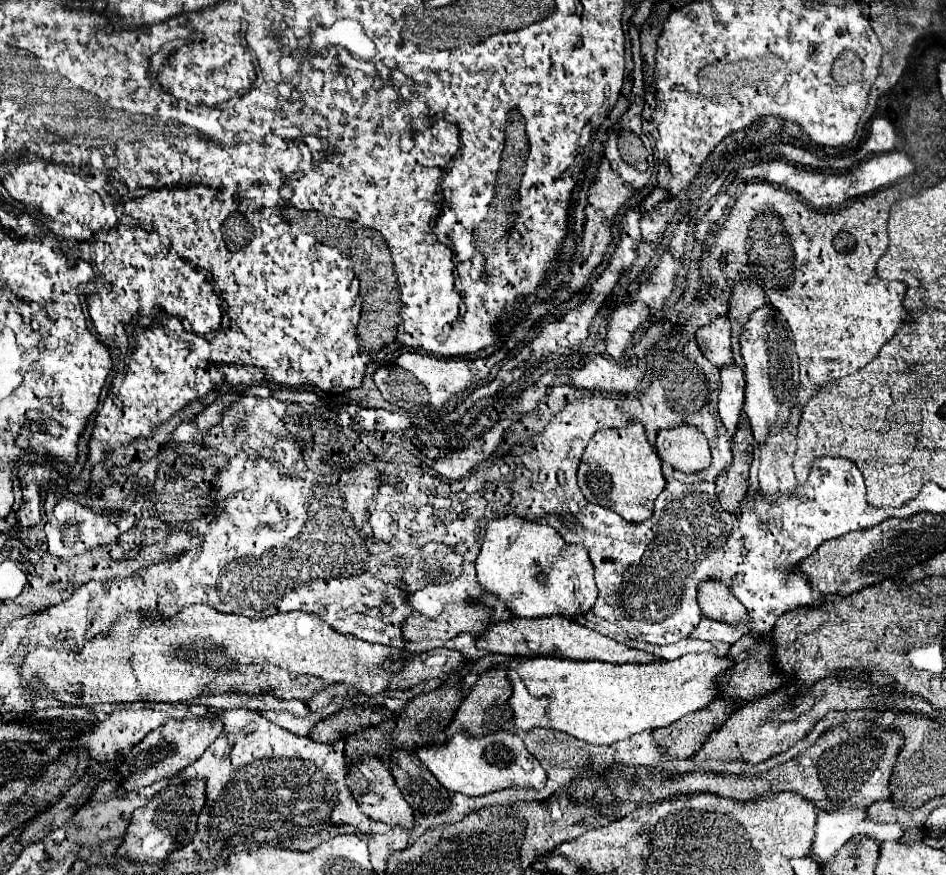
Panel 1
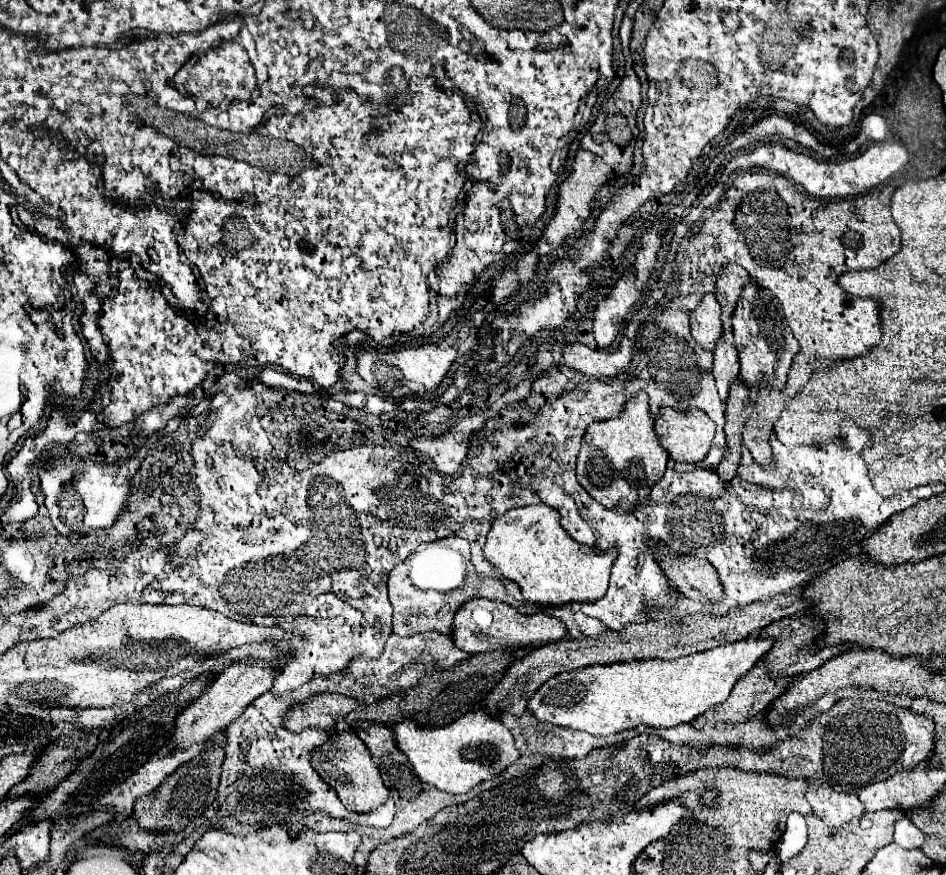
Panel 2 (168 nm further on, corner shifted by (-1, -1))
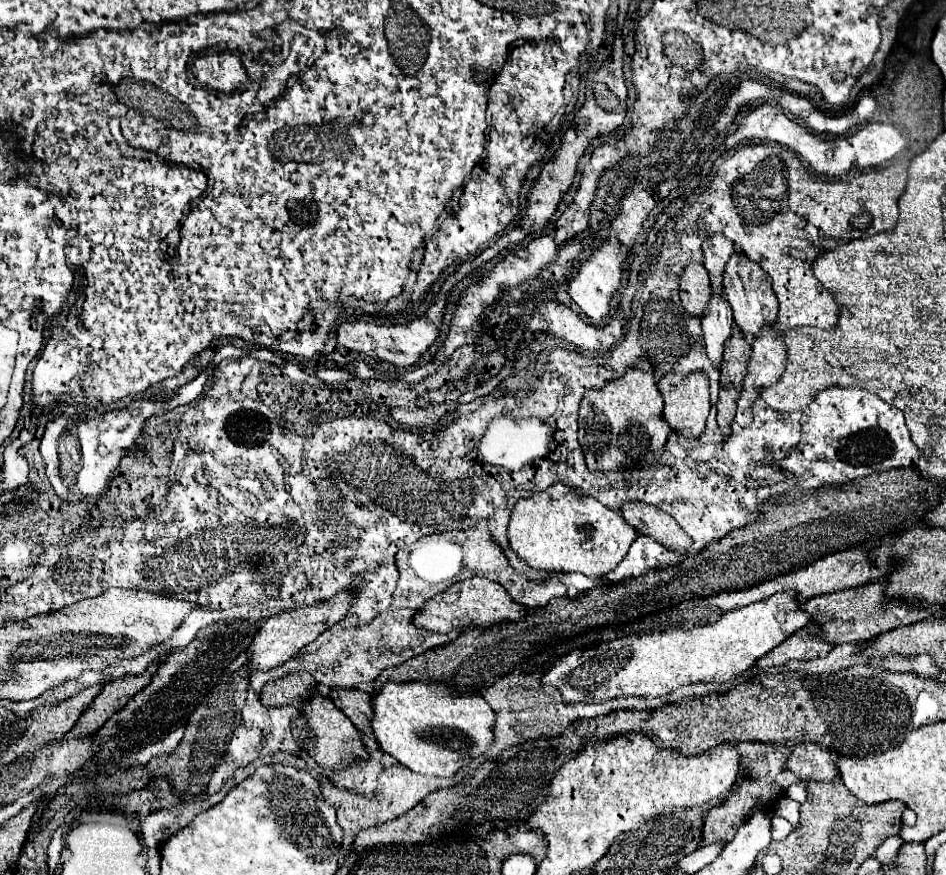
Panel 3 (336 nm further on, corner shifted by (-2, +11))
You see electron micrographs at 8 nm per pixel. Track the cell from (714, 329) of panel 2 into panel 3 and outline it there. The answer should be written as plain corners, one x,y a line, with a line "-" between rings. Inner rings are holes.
691,263
683,269
679,277
681,305
691,311
691,315
701,317
707,311
707,301
711,297
711,285
707,269
701,263

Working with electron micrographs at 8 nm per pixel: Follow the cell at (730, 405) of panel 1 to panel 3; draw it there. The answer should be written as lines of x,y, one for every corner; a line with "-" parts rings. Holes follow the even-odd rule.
713,291
707,313
701,317
707,357
711,359
713,365
719,365
723,357
723,343
729,339
727,335
731,335
731,323
733,323
733,315
727,299
723,299
721,291

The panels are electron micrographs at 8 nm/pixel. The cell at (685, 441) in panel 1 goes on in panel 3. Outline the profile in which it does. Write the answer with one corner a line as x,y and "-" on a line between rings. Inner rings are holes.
695,371
691,375
663,375
659,381
659,391
665,399
663,419
671,425
671,429
685,437
699,437
705,429
705,419
711,409
707,375
703,375
701,371

